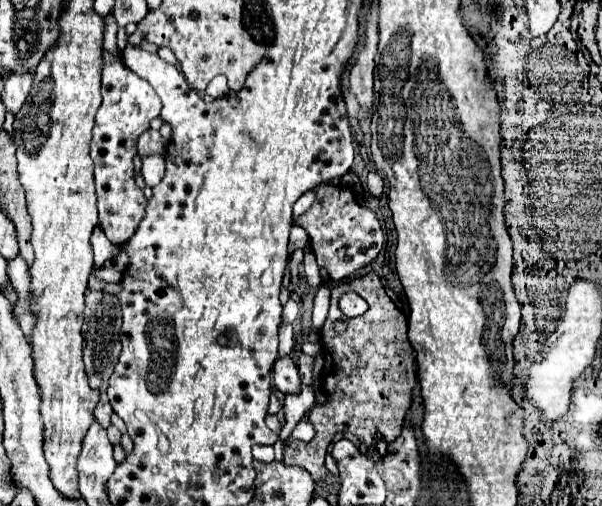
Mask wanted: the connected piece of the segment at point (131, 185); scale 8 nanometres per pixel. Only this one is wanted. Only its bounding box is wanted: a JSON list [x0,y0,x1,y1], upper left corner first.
[91,53,161,245]

